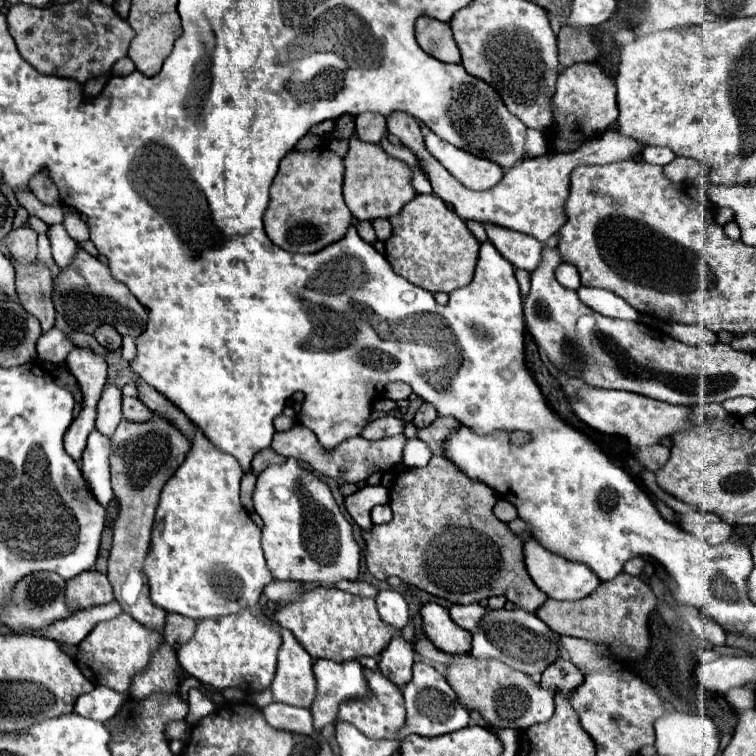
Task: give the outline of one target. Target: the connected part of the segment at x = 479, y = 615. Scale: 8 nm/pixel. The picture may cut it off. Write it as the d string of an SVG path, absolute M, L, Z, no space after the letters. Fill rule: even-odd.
M456 604L456 606L450 610L450 616L452 616L452 620L454 620L458 626L462 626L464 630L476 632L476 628L478 628L478 624L480 624L480 620L484 618L486 612L488 612L488 610L486 610L484 606L480 606L480 604L466 604L466 606Z

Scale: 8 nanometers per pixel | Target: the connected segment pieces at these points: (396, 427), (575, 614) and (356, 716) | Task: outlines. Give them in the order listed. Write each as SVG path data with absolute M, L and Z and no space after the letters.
M382 416L382 418L376 418L368 424L368 428L362 430L362 436L366 440L380 440L380 438L390 438L390 436L396 436L396 434L402 434L404 432L404 426L406 426L406 420L404 418L396 418L396 416Z
M620 572L614 580L602 582L598 590L592 592L588 598L574 602L560 602L552 598L546 600L546 604L536 612L536 616L558 634L606 644L624 644L642 658L650 648L648 616L654 608L656 596L650 586L644 584L638 576L628 576L626 572Z
M364 668L364 678L368 680L368 700L348 700L348 704L340 704L340 712L336 722L348 722L354 724L364 736L368 738L398 738L398 730L404 726L406 710L404 710L404 698L396 684L392 684L386 676L382 676L378 670Z

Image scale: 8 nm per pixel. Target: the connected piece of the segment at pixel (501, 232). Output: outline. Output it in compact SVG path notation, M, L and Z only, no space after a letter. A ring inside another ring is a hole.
M484 224L484 230L488 234L488 240L514 268L528 272L536 270L536 266L540 264L540 250L544 246L542 242L528 234L512 232L510 228L500 228L496 224Z

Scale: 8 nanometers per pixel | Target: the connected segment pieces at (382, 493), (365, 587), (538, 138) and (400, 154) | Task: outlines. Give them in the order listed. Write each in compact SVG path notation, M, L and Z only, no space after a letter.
M364 486L362 490L356 490L354 494L344 498L344 506L348 510L348 514L352 516L352 520L362 528L362 530L370 530L372 528L372 520L370 520L370 508L374 508L380 502L388 502L388 488L384 486Z
M342 580L336 584L340 590L346 590L348 594L356 594L360 598L374 598L378 594L378 590L366 582L348 582L348 580Z
M528 130L528 142L526 142L526 156L542 156L546 152L544 146L544 134L536 130Z
M386 137L382 138L380 145L389 156L399 158L407 163L410 167L419 167L421 171L426 174L416 156L414 156L414 154L404 145L391 144Z

